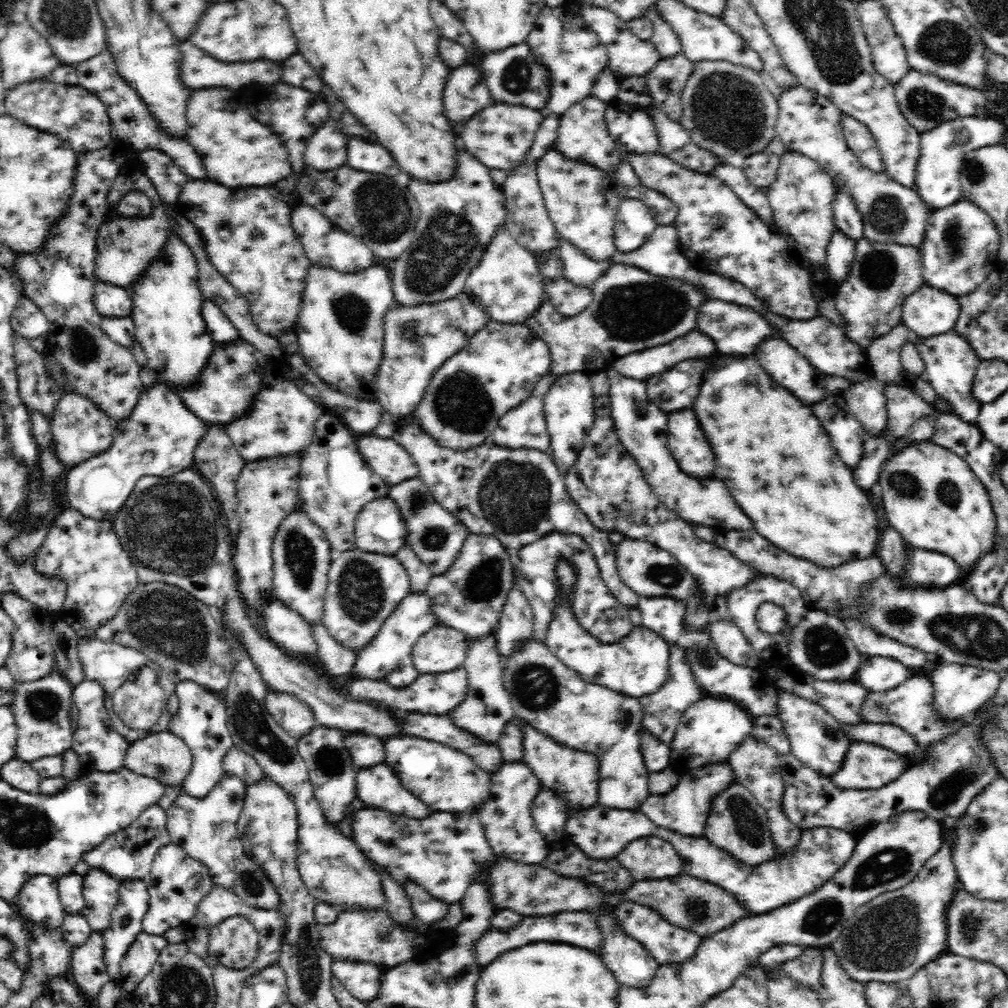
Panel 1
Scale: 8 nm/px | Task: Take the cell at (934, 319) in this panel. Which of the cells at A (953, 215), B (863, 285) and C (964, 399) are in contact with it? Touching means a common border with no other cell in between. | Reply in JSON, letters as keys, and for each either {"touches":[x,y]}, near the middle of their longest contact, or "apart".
{"A":{"touches":[941,289]},"B":{"touches":[905,299]},"C":{"touches":[933,335]}}

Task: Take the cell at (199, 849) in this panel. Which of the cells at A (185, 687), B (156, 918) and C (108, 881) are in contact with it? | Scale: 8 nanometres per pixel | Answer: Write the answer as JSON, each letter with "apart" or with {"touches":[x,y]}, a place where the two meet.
{"A":{"touches":[204,795]},"B":{"touches":[195,859]},"C":"apart"}

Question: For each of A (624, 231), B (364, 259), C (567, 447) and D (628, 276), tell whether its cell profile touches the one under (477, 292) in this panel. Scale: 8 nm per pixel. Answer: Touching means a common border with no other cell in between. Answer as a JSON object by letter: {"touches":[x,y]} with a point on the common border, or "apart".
{"A":"apart","B":"apart","C":"apart","D":{"touches":[541,290]}}

